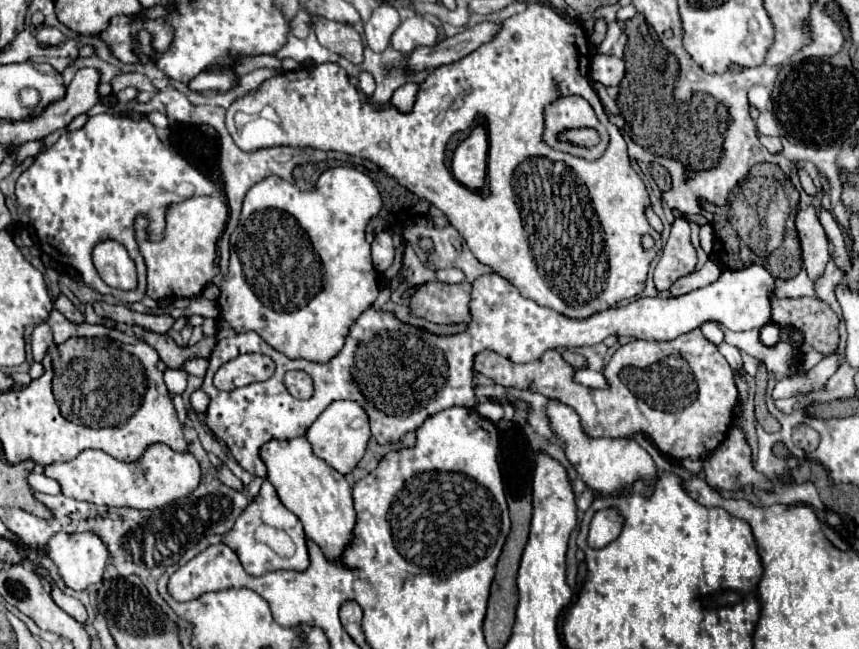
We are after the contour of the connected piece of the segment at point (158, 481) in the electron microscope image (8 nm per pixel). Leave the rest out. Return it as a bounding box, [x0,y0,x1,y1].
[44,443,200,509]

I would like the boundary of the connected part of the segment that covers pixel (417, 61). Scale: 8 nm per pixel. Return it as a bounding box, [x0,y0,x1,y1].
[408,23,502,71]

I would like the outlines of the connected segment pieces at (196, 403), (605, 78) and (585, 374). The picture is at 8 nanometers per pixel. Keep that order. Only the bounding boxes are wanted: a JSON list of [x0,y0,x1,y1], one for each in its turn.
[[190,391,210,413],[596,55,624,87],[574,369,608,389]]

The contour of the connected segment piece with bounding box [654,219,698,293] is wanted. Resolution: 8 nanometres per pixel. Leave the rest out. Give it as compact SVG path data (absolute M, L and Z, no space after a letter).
M676 219L670 231L670 239L654 269L654 285L664 293L676 279L694 271L698 257L690 243L690 225L686 219Z

